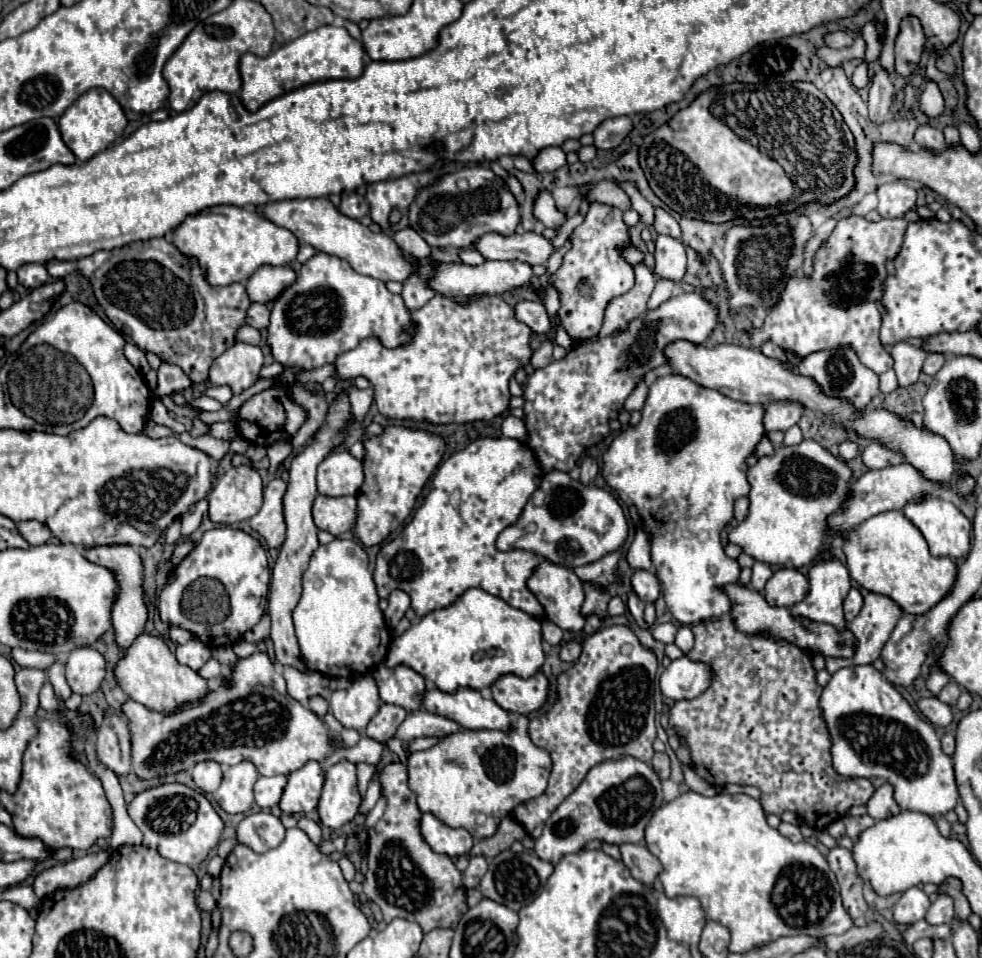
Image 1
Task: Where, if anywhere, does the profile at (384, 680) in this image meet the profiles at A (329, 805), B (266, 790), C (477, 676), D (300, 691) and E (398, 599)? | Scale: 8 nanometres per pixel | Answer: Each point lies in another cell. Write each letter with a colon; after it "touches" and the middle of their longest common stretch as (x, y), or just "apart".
A: apart
B: apart
C: touches (408, 667)
D: apart
E: apart

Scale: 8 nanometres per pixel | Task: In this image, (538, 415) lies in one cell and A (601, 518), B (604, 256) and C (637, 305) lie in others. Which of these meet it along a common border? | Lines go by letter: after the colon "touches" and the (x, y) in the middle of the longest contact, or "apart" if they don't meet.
A: touches (560, 471)
B: touches (586, 338)
C: touches (623, 327)

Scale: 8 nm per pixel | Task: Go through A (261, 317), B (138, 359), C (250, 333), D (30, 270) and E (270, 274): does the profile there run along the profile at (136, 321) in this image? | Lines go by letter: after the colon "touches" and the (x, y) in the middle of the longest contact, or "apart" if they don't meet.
A: touches (246, 312)
B: touches (138, 347)
C: touches (236, 332)
D: touches (47, 271)
E: touches (247, 293)

